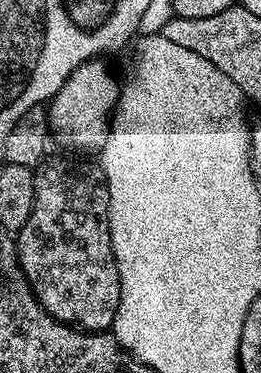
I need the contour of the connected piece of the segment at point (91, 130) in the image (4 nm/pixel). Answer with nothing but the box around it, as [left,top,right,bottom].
[46,60,120,155]

